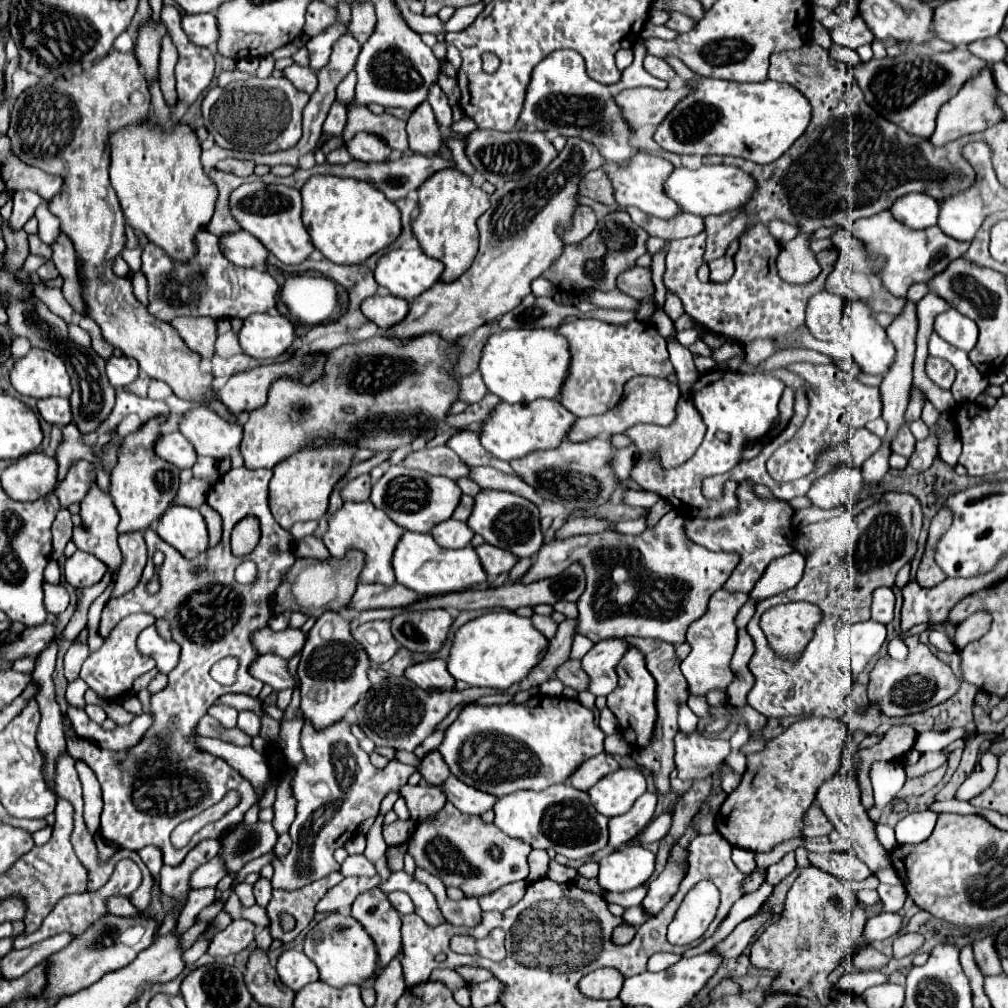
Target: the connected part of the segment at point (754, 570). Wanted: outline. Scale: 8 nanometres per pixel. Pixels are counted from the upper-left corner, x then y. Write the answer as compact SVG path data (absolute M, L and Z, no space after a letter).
M743 482L737 488L737 510L729 512L729 516L719 516L717 520L701 520L695 518L695 544L705 546L709 550L725 550L725 552L737 552L741 556L741 562L732 572L729 580L725 582L725 588L733 592L751 592L751 588L757 584L765 568L781 556L791 554L793 540L797 536L797 530L793 530L791 520L795 510L785 500L771 500L763 502L751 492L751 482Z

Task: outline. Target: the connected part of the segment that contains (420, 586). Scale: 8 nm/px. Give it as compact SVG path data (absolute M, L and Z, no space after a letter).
M403 532L397 548L393 552L393 572L395 580L419 594L437 594L437 592L459 592L467 586L481 584L487 580L487 574L475 554L473 546L461 550L445 550L441 548L431 534L413 534Z

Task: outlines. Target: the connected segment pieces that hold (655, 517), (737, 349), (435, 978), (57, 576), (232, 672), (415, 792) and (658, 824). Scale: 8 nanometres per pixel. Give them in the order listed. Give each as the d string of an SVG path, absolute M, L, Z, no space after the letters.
M660 499L651 509L647 518L647 528L653 528L657 525L657 522L670 510L671 504L665 499Z
M726 342L722 347L713 351L712 358L717 363L720 363L729 360L729 358L733 356L742 354L743 352L743 348L740 346Z
M435 970L431 974L431 982L443 982L451 992L455 992L457 988L463 988L467 984L455 970Z
M53 559L50 560L52 561L48 562L48 565L44 570L44 579L50 584L56 585L60 583L62 574L57 561L54 561Z
M223 658L221 662L217 662L212 666L210 675L222 685L233 684L236 680L238 665L239 662L235 658Z
M405 784L401 788L401 796L407 802L407 808L411 812L411 820L415 824L423 824L429 818L435 818L437 812L445 806L445 796L441 788L437 786L409 786Z
M663 814L659 816L655 822L651 822L651 826L647 830L643 830L643 834L639 836L639 842L655 842L655 840L661 840L669 828L671 828L671 822L673 822L673 814Z

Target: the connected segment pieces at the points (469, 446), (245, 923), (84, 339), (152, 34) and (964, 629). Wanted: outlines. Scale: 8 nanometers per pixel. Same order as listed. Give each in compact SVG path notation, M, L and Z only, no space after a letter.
M457 432L449 442L447 446L451 450L455 450L459 454L459 458L469 464L469 466L491 466L491 468L497 468L501 472L507 472L507 474L513 474L509 462L503 462L503 460L497 460L493 454L489 454L481 444L479 444L479 436L475 432Z
M233 920L225 930L217 932L209 944L207 954L229 956L249 948L255 940L255 924L249 920Z
M77 312L73 313L71 324L69 325L69 336L79 344L79 346L91 346L91 340L89 340L89 334L83 330L83 328L79 328L79 322L83 315L77 314Z
M147 22L139 30L139 38L137 38L137 46L135 46L135 56L137 56L139 64L143 66L147 80L153 80L157 76L159 48L161 48L163 34L165 34L165 24L163 22L159 22L159 26L153 26L151 22Z
M979 610L973 616L969 616L967 620L963 620L963 624L959 624L957 634L955 634L957 650L967 646L969 642L983 638L989 632L989 626L991 626L991 614L987 610Z

